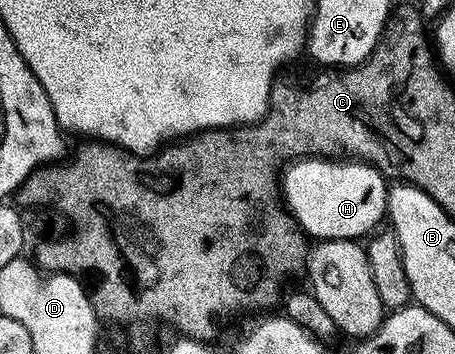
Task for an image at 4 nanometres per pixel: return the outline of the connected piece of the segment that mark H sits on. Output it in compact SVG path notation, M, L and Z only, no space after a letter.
M298 158L293 162L287 163L285 165L284 171L286 173L281 173L280 176L280 196L282 192L282 196L286 199L286 204L284 203L284 208L287 213L292 217L294 215L294 220L299 224L301 231L305 233L307 237L313 238L315 241L320 240L358 240L359 238L366 238L371 235L379 227L377 225L381 222L381 220L385 221L387 219L388 213L386 211L386 197L388 195L388 180L387 177L383 176L381 172L378 171L377 168L372 164L364 164L361 162L355 162L350 158L334 158L334 159L326 159L326 158Z

